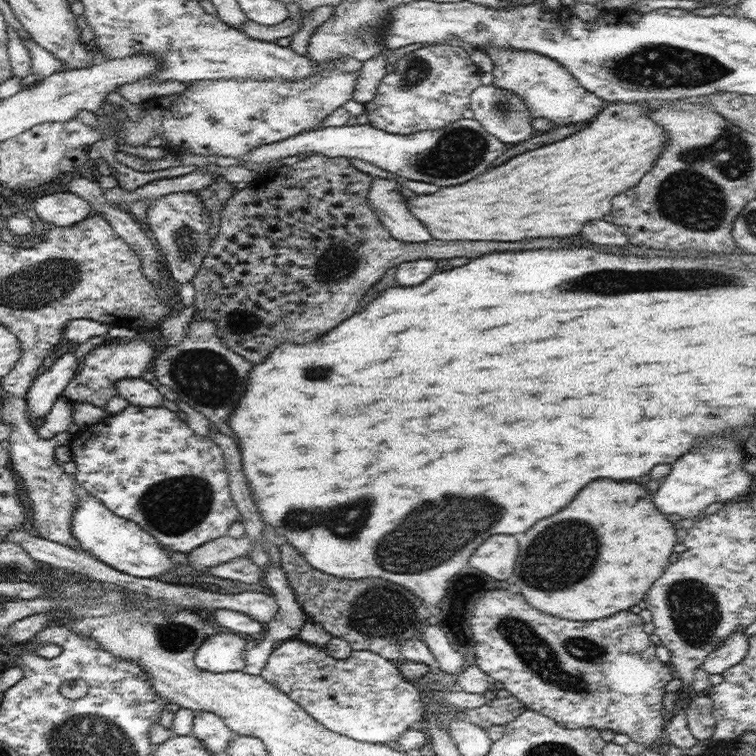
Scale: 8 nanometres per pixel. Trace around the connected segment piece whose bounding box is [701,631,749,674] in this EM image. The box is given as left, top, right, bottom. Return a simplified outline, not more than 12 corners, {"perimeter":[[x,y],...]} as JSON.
{"perimeter":[[728,635],[701,666],[708,674],[722,674],[749,651],[749,637]]}

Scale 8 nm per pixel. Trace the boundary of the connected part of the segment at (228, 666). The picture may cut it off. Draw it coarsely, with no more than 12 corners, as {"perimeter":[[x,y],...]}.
{"perimeter":[[208,637],[195,652],[198,668],[236,672],[245,667],[246,639]]}

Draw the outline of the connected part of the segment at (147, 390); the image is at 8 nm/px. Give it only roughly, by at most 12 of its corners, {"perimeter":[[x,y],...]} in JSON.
{"perimeter":[[140,378],[115,382],[117,396],[129,404],[159,407],[165,395]]}

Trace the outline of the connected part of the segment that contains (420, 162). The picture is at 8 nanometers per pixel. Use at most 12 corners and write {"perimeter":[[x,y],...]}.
{"perimeter":[[476,119],[409,135],[370,123],[305,130],[246,160],[359,158],[448,187],[484,174],[506,143]]}

